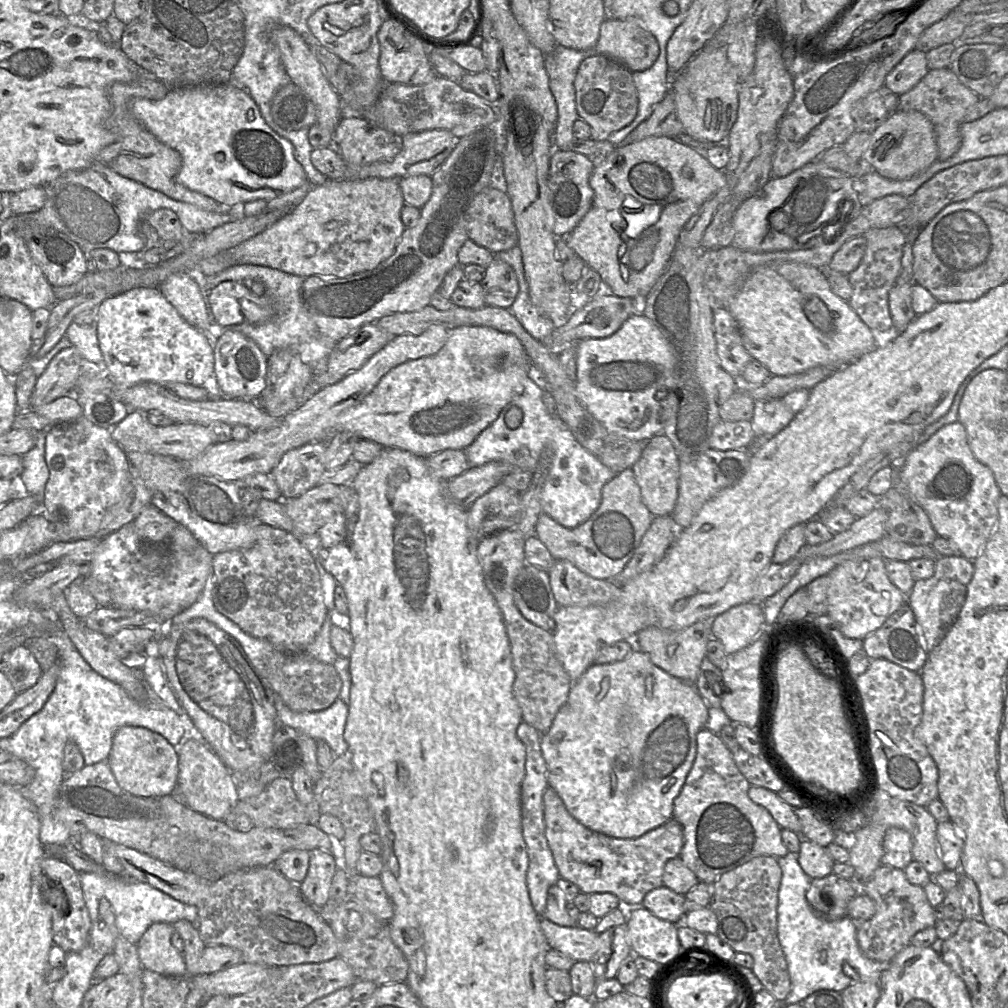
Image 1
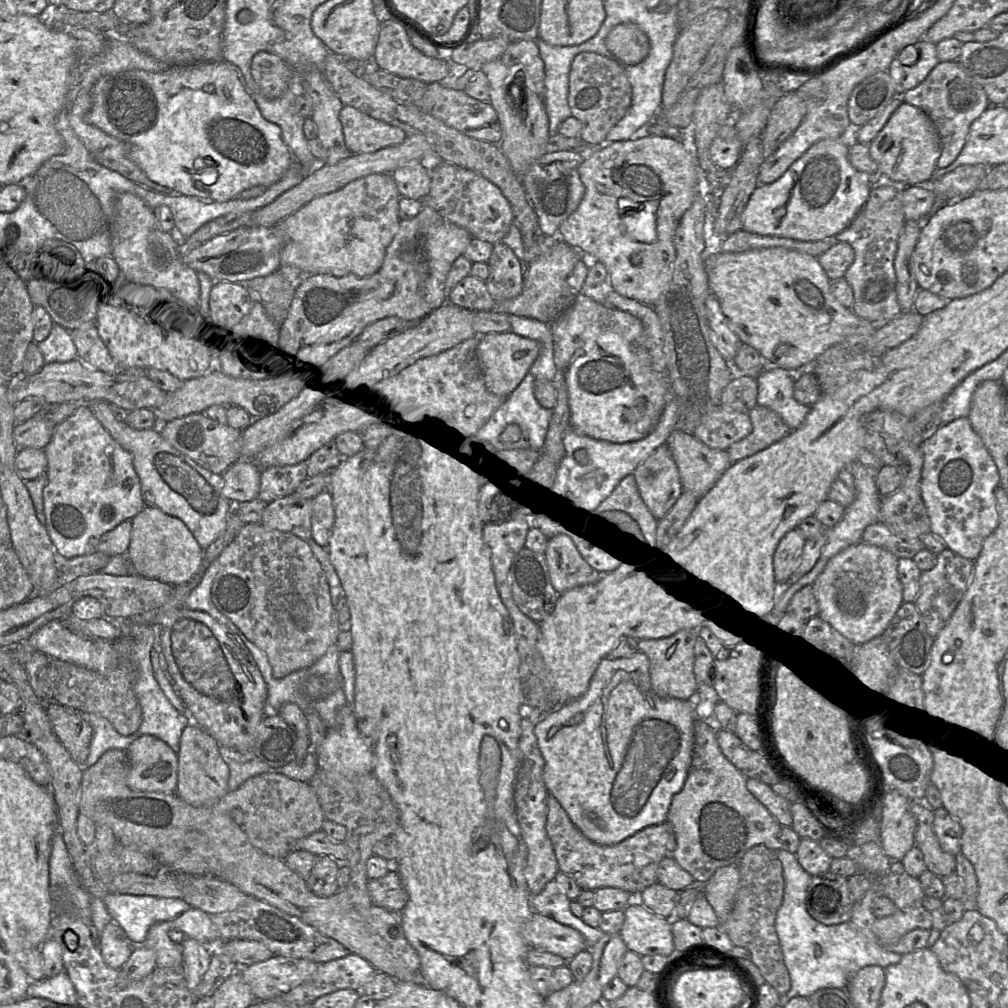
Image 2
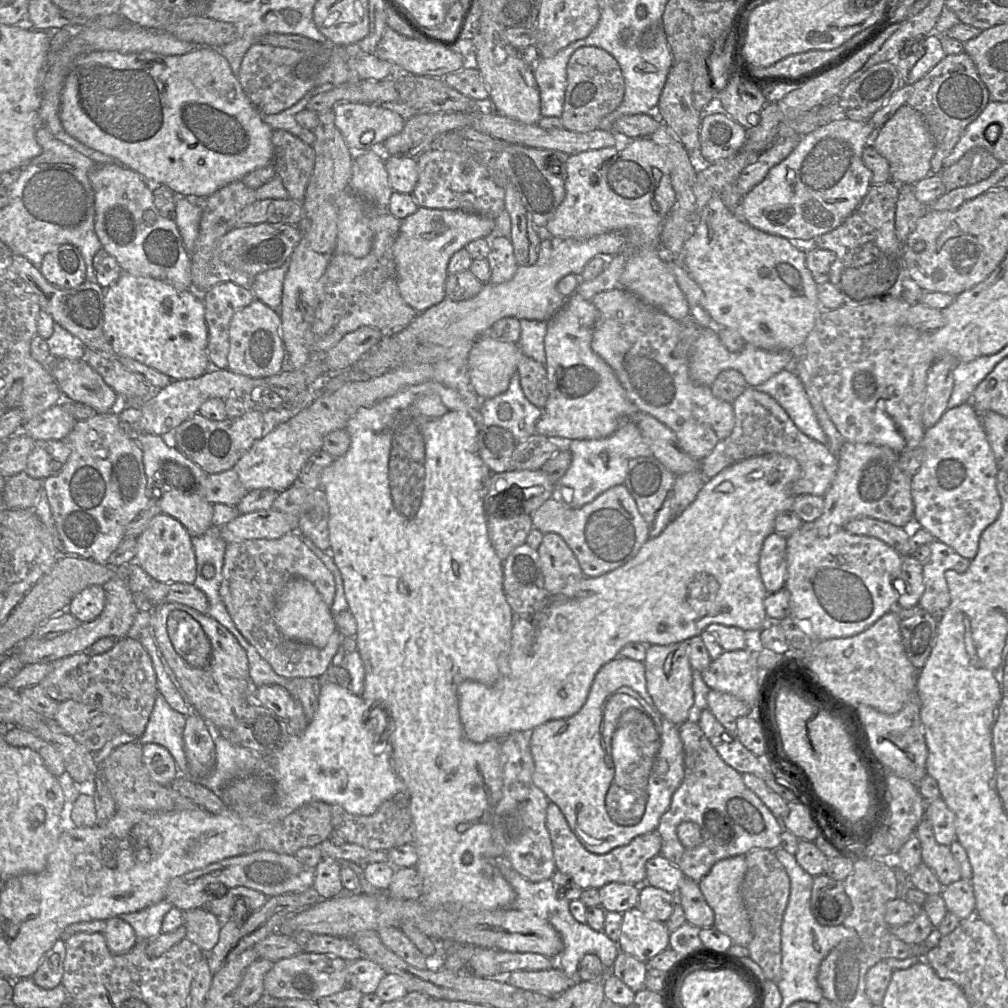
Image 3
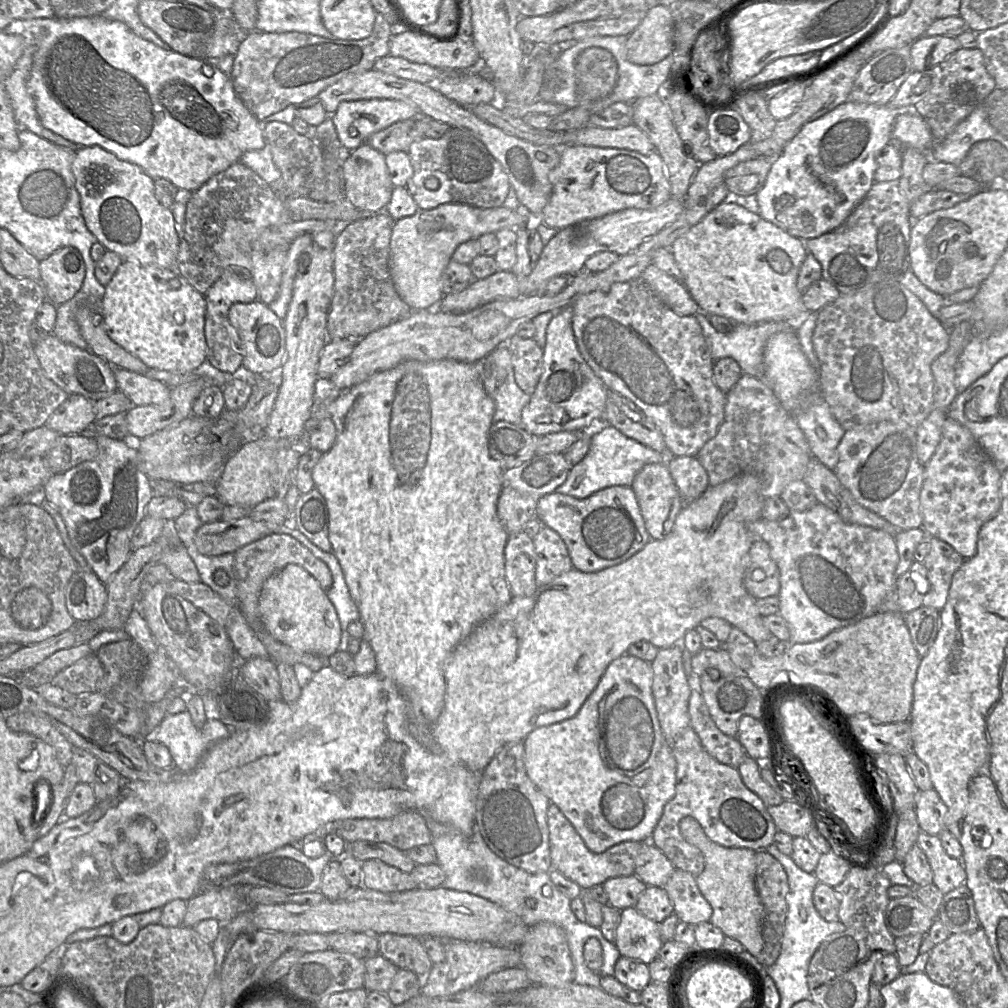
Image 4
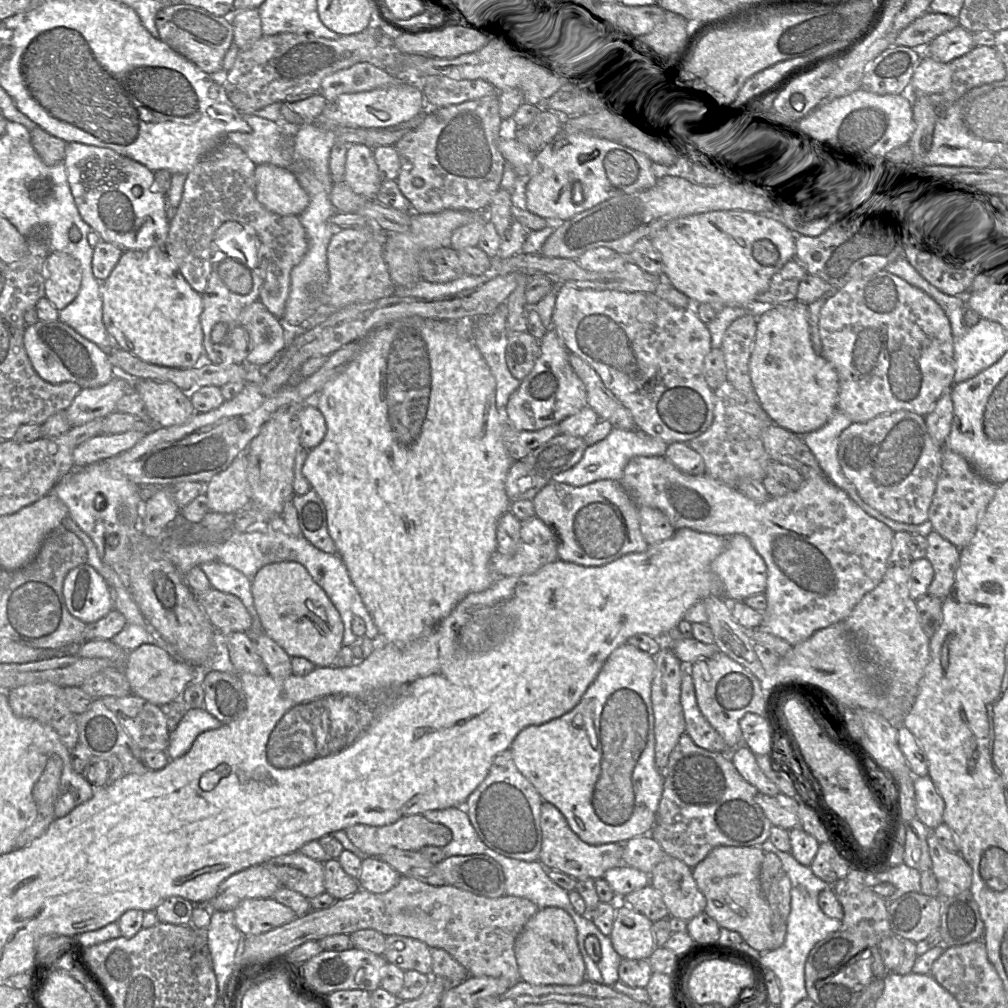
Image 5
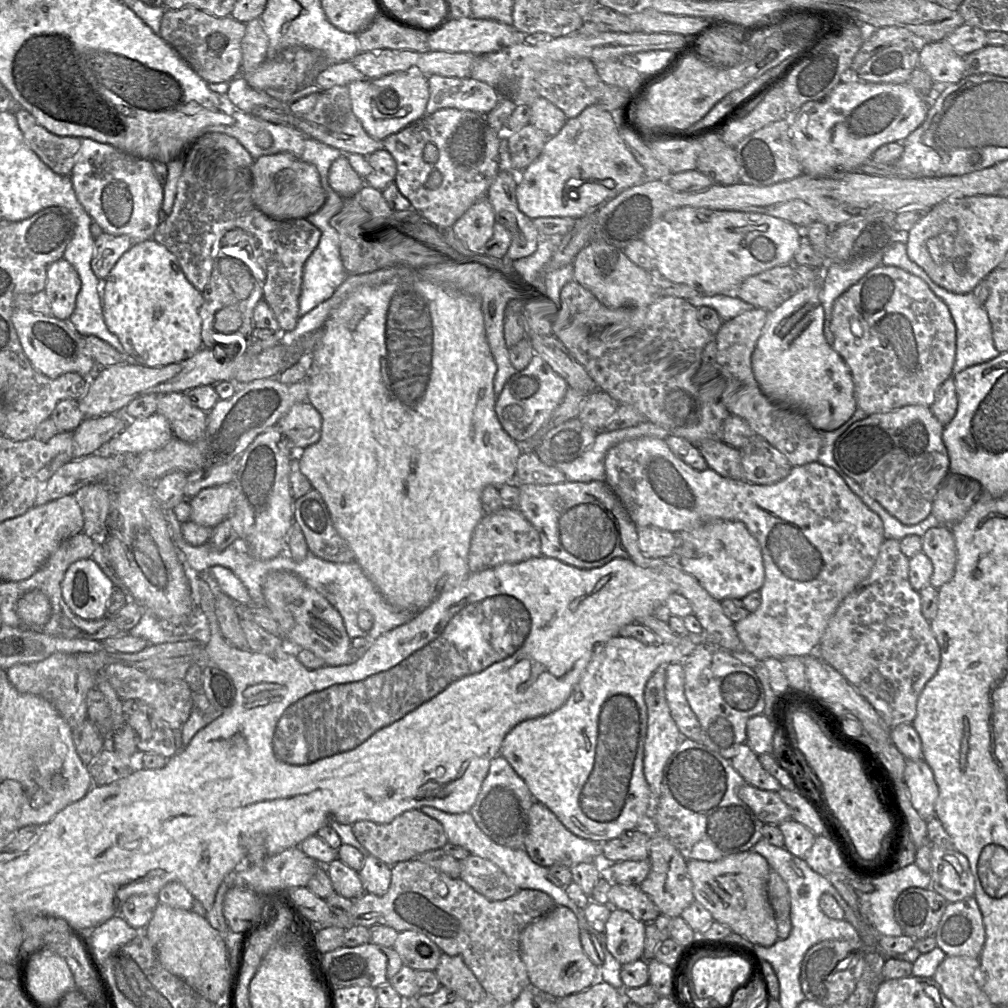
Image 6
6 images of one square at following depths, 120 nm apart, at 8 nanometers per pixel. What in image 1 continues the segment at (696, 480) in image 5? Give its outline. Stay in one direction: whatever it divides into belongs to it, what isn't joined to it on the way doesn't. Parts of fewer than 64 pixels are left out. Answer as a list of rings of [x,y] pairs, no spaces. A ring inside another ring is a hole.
[[[873,557],[863,560],[848,560],[830,571],[828,587],[829,615],[848,638],[863,640],[879,629],[883,623],[906,603],[903,594],[889,579],[886,560]]]

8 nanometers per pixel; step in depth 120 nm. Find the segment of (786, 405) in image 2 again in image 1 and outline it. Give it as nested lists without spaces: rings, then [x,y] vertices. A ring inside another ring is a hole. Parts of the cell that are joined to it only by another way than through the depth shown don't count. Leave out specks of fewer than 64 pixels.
[[[780,398],[757,400],[751,422],[757,435],[774,436],[788,426],[794,416]]]

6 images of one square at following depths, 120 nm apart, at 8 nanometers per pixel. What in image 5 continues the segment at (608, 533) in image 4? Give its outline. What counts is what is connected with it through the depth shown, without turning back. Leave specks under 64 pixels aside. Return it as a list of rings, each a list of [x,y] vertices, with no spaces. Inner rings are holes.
[[[600,480],[582,487],[549,482],[532,502],[535,516],[555,535],[561,561],[597,567],[648,549],[640,529],[638,506],[619,481]]]

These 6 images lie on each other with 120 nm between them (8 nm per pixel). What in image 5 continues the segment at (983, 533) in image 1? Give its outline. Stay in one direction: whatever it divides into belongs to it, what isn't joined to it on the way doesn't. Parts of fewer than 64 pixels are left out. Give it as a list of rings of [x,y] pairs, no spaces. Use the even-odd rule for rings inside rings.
[[[943,447],[941,473],[929,509],[933,530],[959,549],[966,547],[973,539],[997,487],[997,484],[975,472],[961,455]]]

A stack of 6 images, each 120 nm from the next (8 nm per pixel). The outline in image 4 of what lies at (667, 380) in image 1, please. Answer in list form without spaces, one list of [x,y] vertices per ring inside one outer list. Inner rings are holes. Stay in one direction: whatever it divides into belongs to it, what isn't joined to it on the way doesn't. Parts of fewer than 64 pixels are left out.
[[[571,307],[556,311],[547,327],[543,373],[521,416],[521,427],[535,436],[563,431],[589,431],[602,418],[608,388],[578,349],[572,328],[572,315]]]

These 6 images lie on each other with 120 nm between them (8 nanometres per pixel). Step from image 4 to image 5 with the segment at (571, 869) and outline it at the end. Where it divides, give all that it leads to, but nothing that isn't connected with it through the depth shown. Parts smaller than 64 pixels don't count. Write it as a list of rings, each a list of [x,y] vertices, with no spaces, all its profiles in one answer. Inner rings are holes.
[[[543,801],[540,811],[542,843],[538,861],[546,869],[560,870],[575,880],[601,878],[604,873],[623,863],[623,843],[589,844],[570,828],[564,815],[550,802]]]

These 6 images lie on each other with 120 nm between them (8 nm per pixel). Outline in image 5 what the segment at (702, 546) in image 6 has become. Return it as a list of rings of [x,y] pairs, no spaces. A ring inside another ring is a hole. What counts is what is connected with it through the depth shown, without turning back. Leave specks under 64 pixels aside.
[[[736,534],[726,537],[726,547],[711,563],[712,571],[720,578],[725,587],[725,599],[730,602],[744,602],[756,594],[765,594],[768,580],[768,567],[753,546],[751,540]]]

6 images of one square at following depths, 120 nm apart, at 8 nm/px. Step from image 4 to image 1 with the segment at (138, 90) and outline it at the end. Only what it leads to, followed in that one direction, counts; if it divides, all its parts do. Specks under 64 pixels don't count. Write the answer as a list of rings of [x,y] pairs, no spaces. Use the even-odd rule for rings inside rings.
[[[228,83],[171,88],[160,100],[132,100],[129,110],[159,141],[181,155],[182,165],[176,176],[178,183],[231,208],[239,209],[244,203],[254,200],[275,199],[308,181],[295,158],[293,145],[267,125],[250,95]]]

